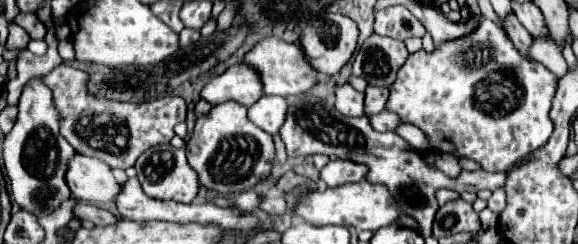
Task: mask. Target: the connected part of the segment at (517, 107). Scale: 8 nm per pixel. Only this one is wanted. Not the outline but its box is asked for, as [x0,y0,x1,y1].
[387,21,557,171]

